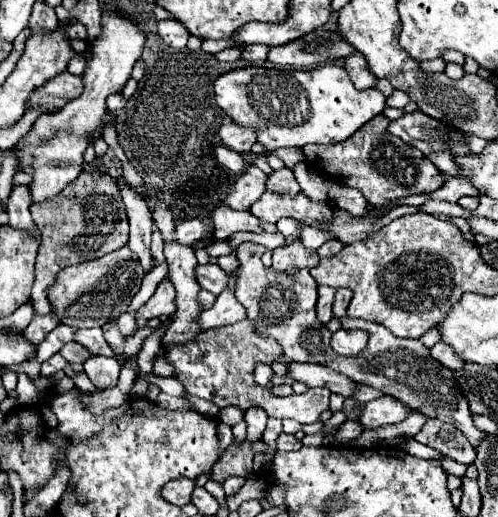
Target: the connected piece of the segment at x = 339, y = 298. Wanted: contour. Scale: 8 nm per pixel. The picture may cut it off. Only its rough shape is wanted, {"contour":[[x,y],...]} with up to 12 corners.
{"contour":[[337,288],[333,314],[345,316],[353,292],[349,288]]}

